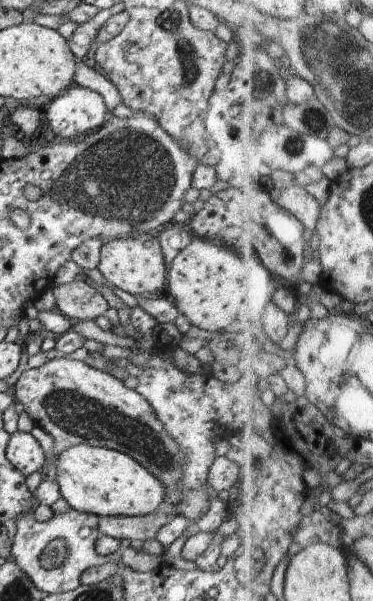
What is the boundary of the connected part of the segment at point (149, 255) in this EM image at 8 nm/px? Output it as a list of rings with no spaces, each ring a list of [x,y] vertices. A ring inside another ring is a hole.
[[[157,232],[144,233],[137,237],[117,238],[103,243],[100,251],[99,272],[115,287],[131,295],[164,294],[166,289],[166,266]]]

